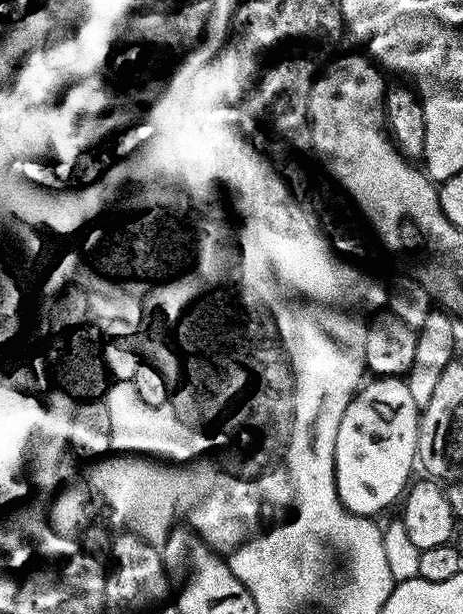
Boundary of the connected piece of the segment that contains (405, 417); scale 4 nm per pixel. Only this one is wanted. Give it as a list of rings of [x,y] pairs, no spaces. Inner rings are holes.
[[[399,376],[369,379],[350,406],[346,406],[346,414],[342,414],[342,423],[338,426],[338,442],[334,442],[334,466],[338,498],[355,516],[379,517],[379,512],[386,511],[395,500],[397,503],[403,497],[413,479],[412,464],[414,468],[418,460],[416,443],[420,413],[421,409],[417,408],[408,389],[407,379]]]

